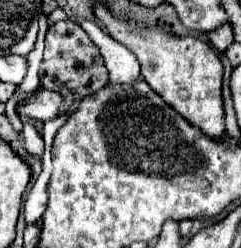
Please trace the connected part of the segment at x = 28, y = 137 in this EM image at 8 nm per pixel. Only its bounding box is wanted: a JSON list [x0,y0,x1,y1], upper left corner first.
[23,123,43,159]

